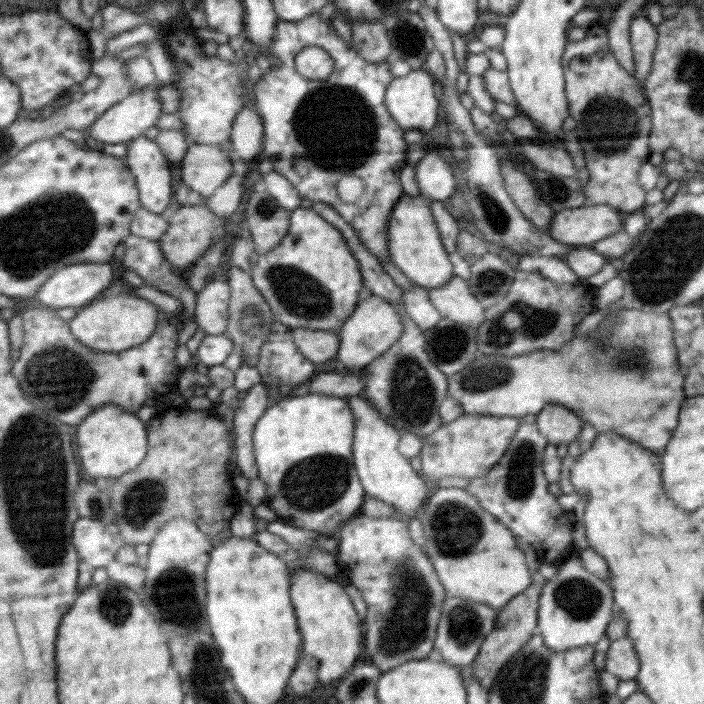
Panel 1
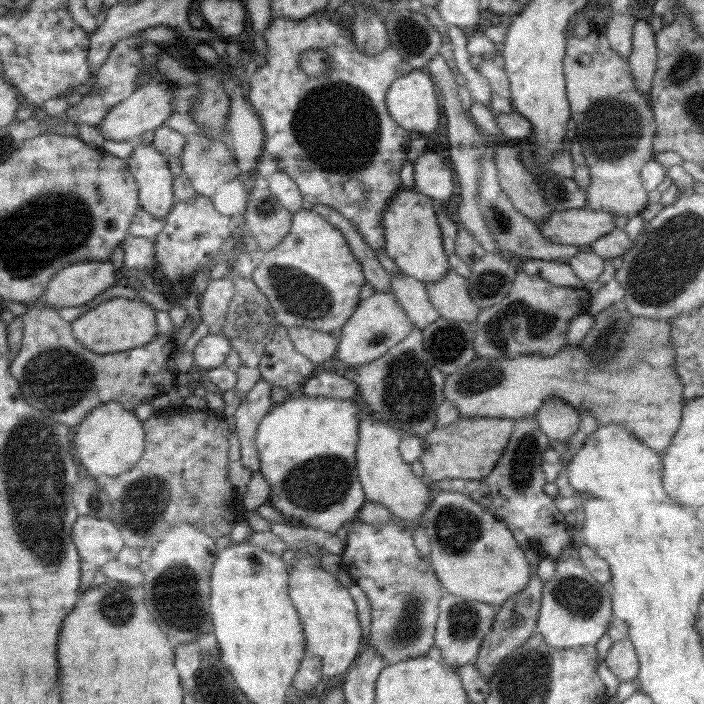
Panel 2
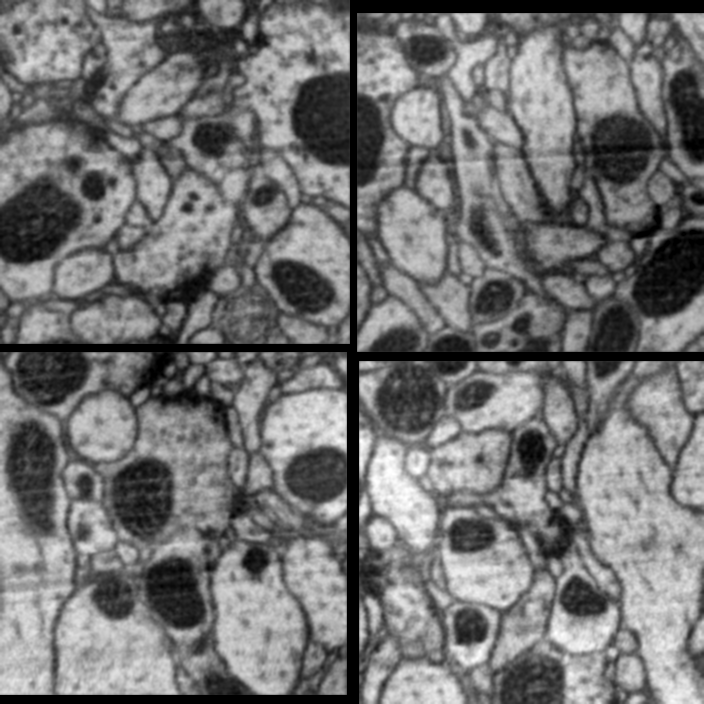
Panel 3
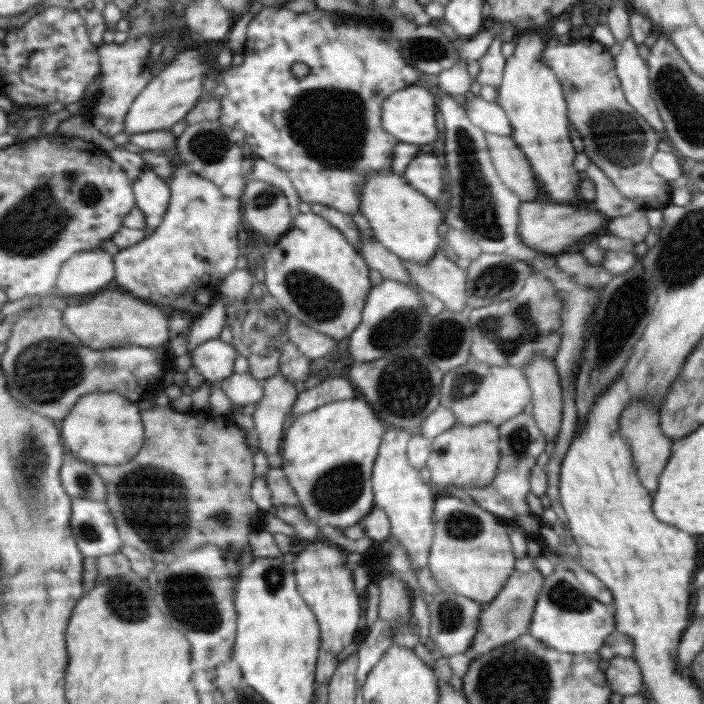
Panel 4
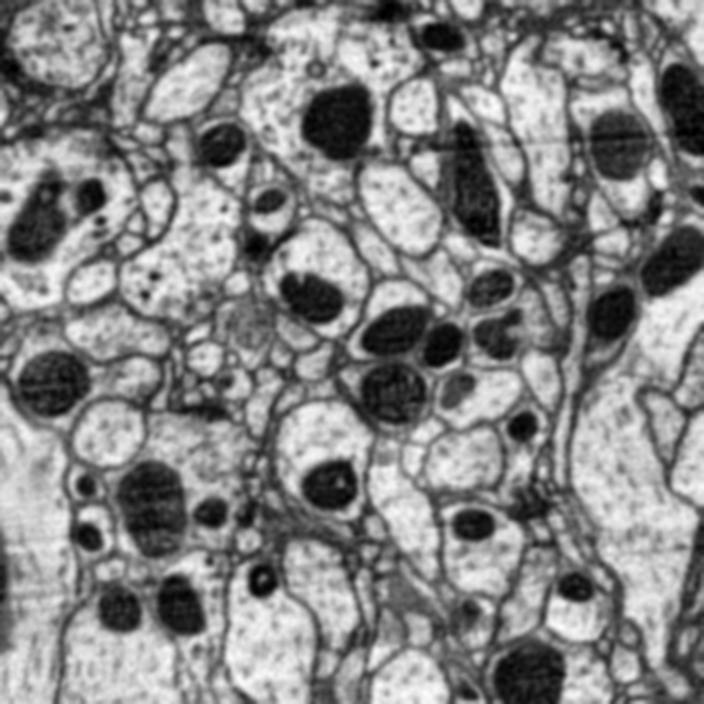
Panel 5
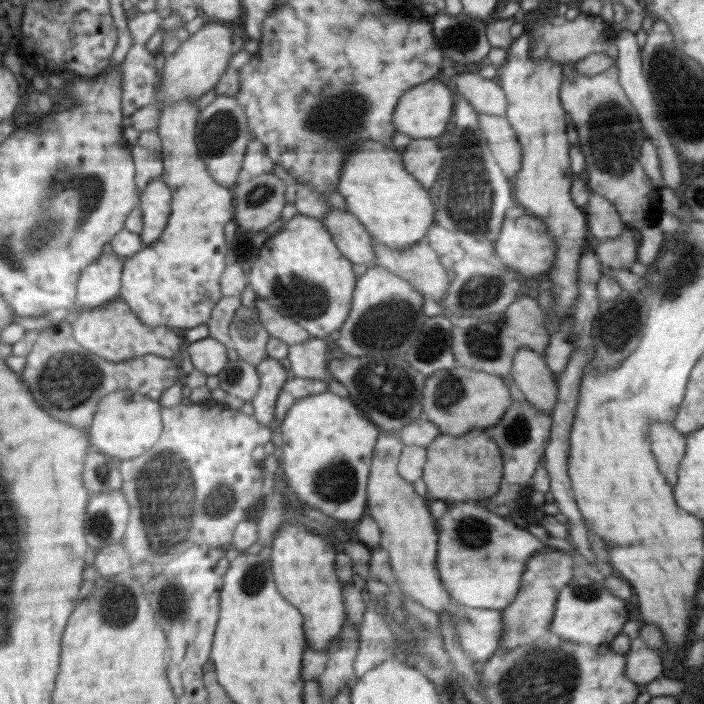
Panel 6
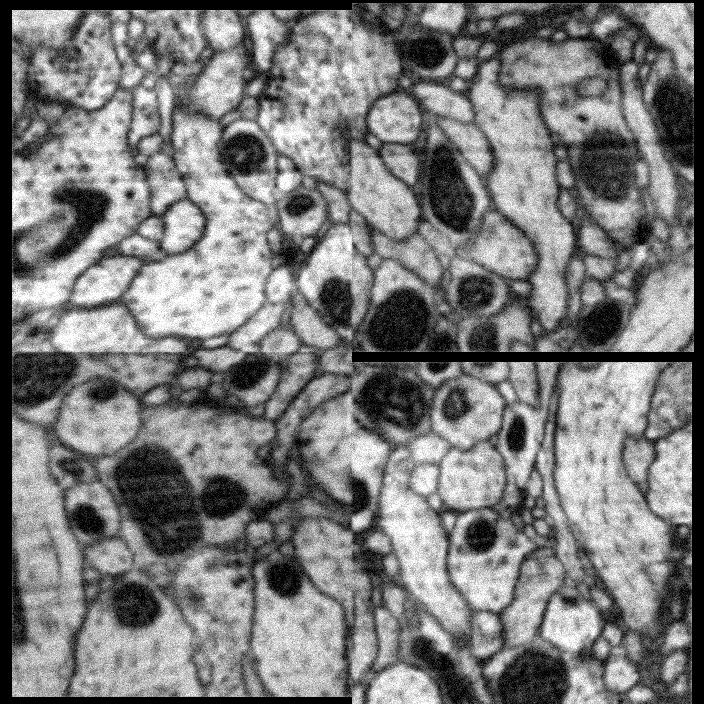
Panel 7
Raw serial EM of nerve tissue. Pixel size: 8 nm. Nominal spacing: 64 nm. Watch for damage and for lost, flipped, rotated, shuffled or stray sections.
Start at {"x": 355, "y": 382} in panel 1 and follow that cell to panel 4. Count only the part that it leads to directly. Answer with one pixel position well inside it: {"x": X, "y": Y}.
{"x": 333, "y": 389}

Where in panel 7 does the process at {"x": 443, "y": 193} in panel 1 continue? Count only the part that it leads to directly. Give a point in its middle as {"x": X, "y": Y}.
{"x": 400, "y": 159}

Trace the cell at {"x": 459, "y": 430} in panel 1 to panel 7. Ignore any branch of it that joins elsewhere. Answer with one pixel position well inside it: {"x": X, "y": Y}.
{"x": 480, "y": 479}

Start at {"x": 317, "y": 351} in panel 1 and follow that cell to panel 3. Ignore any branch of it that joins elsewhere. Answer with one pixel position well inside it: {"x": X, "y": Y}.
{"x": 305, "y": 334}

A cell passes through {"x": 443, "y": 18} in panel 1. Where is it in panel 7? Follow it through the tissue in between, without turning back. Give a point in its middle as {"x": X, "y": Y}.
{"x": 445, "y": 10}

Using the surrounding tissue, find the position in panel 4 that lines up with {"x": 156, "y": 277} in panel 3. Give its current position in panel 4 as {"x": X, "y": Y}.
{"x": 159, "y": 279}

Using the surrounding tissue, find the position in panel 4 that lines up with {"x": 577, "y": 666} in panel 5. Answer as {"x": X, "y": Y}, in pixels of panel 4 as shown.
{"x": 571, "y": 674}

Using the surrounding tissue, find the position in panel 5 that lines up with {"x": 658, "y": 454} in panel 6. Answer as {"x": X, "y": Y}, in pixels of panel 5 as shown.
{"x": 658, "y": 434}

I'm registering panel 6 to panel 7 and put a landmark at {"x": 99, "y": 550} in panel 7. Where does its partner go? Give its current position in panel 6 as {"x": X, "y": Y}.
{"x": 102, "y": 551}

